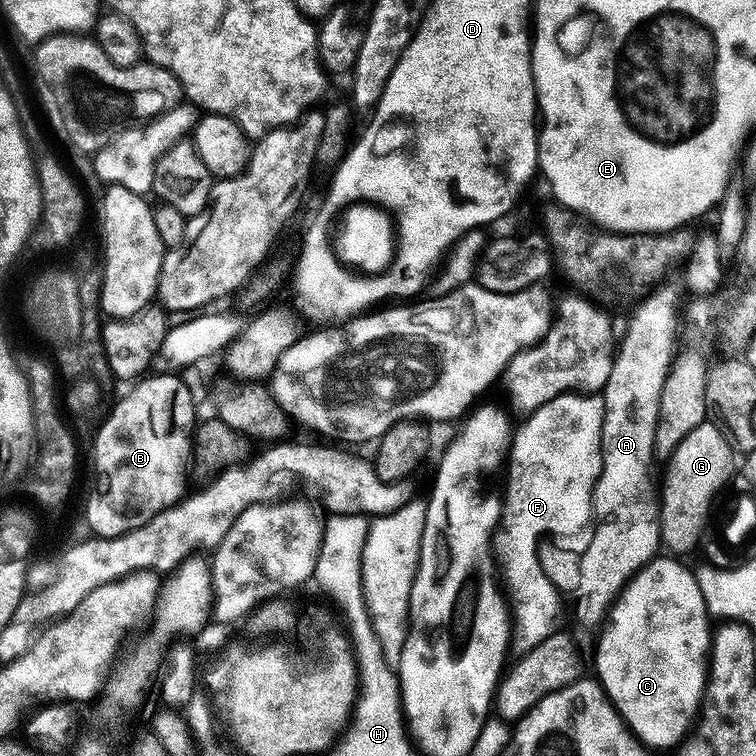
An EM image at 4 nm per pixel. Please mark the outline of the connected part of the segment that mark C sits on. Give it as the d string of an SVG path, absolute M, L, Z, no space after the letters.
M668 554L657 555L656 559L646 565L638 575L632 577L631 582L625 586L624 591L612 605L611 612L606 617L606 623L603 625L604 633L600 636L600 641L596 644L596 673L595 679L604 690L606 699L616 708L624 723L628 725L628 731L648 750L654 748L672 748L688 731L693 731L698 717L702 712L702 705L706 700L706 689L710 675L710 653L712 650L712 637L714 635L713 625L710 623L708 614L708 604L702 598L700 581L695 571L691 572L684 564L679 564L679 559L673 558Z

